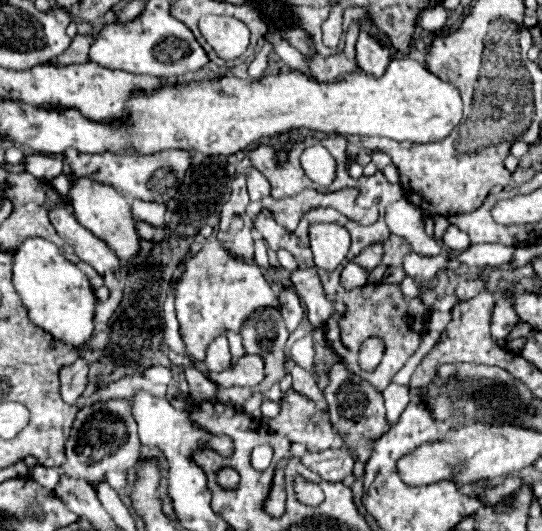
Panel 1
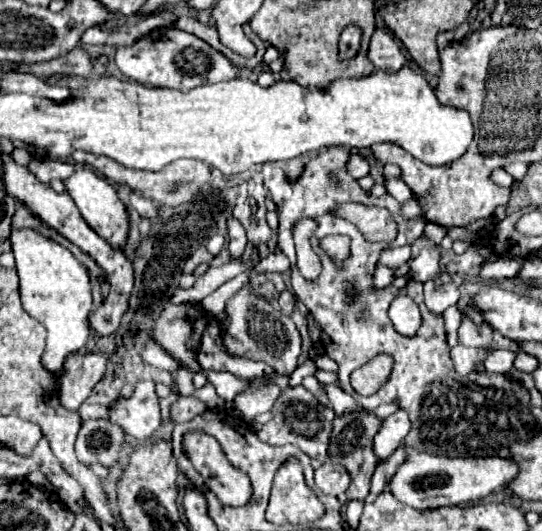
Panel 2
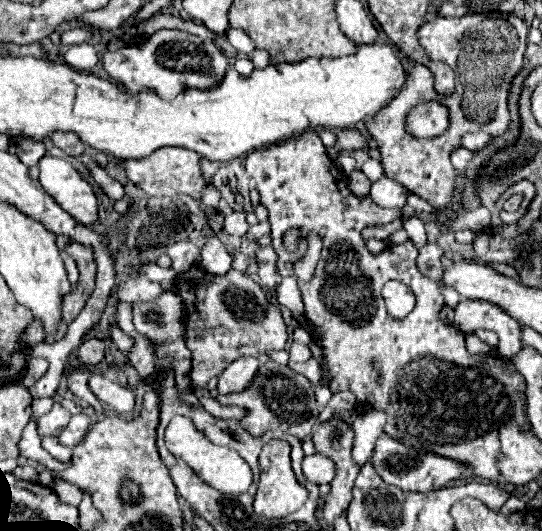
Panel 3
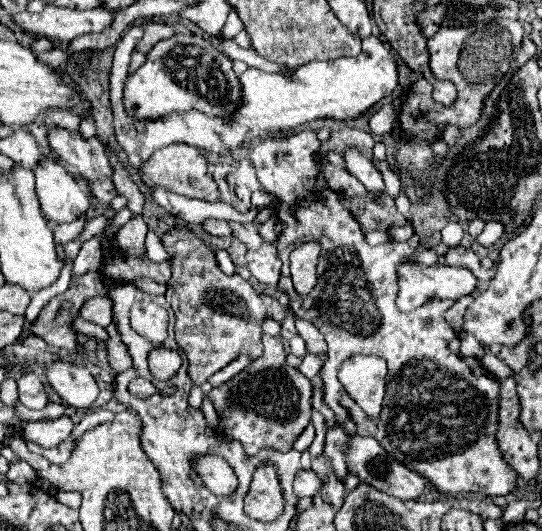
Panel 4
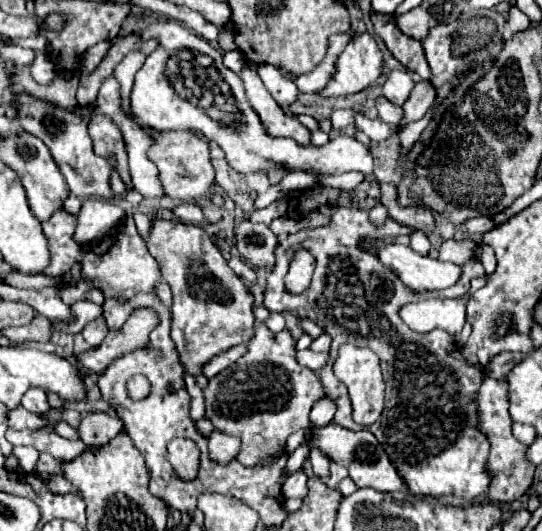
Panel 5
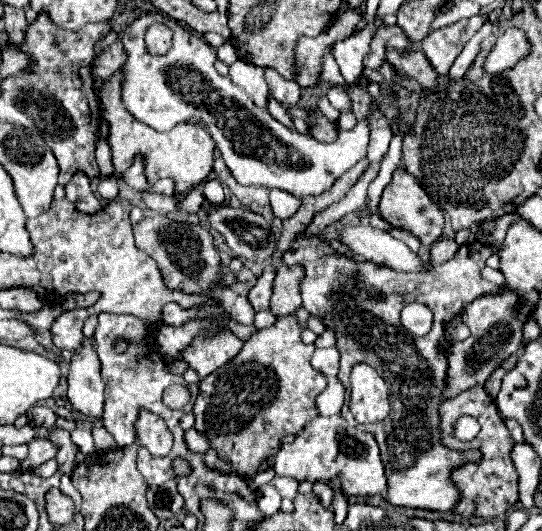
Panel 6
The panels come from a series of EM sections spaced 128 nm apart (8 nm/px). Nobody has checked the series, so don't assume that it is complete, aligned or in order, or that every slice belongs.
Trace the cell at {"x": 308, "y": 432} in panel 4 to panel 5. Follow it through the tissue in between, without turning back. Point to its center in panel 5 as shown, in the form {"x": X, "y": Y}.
{"x": 298, "y": 438}

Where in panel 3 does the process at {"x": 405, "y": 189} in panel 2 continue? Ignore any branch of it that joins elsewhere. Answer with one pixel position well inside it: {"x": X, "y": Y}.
{"x": 374, "y": 171}

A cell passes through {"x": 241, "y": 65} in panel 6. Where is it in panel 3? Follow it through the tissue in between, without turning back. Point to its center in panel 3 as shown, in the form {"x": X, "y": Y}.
{"x": 441, "y": 400}

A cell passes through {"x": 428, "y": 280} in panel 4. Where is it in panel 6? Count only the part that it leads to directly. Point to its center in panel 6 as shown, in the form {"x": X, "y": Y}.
{"x": 378, "y": 247}

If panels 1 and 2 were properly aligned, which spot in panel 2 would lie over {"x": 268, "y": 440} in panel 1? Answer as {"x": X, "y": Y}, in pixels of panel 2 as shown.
{"x": 275, "y": 452}

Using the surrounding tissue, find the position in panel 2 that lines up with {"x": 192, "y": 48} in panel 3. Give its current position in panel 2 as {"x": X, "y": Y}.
{"x": 211, "y": 58}

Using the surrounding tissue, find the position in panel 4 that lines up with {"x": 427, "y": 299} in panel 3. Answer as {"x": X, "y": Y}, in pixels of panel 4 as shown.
{"x": 427, "y": 306}

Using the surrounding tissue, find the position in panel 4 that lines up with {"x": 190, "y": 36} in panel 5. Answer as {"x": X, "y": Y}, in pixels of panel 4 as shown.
{"x": 194, "y": 40}

